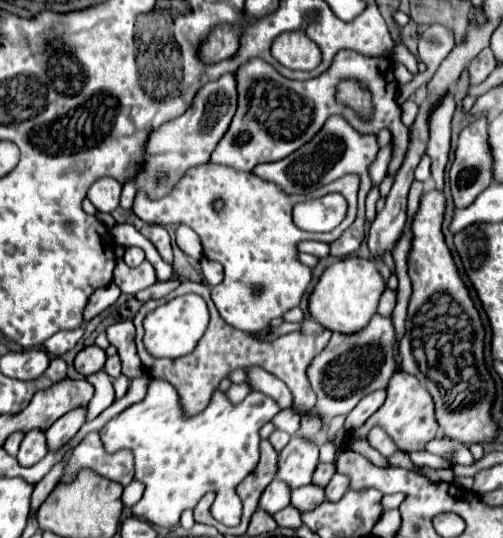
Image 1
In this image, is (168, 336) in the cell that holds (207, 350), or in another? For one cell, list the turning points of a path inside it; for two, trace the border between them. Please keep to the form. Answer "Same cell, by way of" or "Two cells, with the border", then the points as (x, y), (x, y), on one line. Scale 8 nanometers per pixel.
Two cells, with the border (143, 325), (144, 336), (142, 341), (147, 352), (155, 358), (175, 359), (182, 358), (195, 351), (201, 338), (206, 335), (209, 322)

